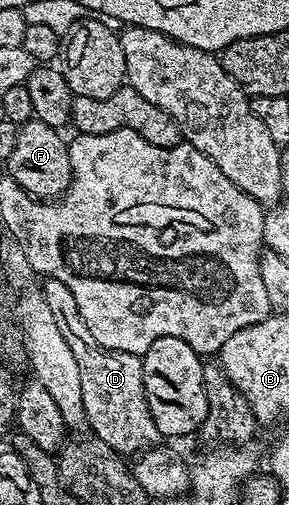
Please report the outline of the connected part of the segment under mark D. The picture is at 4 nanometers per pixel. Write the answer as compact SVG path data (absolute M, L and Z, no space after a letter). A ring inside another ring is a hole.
M46 280L43 292L47 307L51 307L51 315L55 315L59 332L63 334L63 339L67 339L67 347L71 347L75 355L75 363L79 363L79 383L83 383L83 411L92 436L103 439L107 447L122 455L137 455L154 448L158 444L159 434L143 387L142 358L123 351L104 349L95 343L91 331L87 331L87 323L83 323L79 315L79 307L75 307L75 295L71 295L63 283Z

